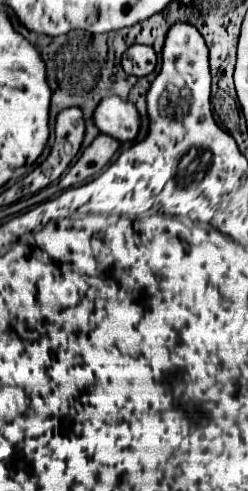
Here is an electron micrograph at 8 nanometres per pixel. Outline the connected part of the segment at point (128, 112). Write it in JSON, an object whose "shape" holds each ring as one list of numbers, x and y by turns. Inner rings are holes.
{"shape":[[105,97,95,109,95,125,121,143,133,141,141,129,141,115,131,101,121,97]]}

